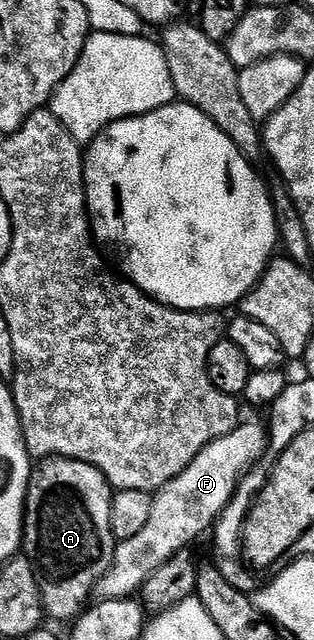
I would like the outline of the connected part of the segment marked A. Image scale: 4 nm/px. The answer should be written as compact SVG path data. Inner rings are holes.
M56 455L42 460L33 470L33 476L29 478L29 493L25 497L25 531L23 534L23 553L28 557L31 567L34 569L38 582L43 583L43 608L50 617L57 621L72 622L82 614L86 605L90 602L89 596L94 595L94 586L104 578L106 572L112 567L113 557L116 555L118 540L113 536L111 527L111 507L113 506L114 490L109 484L109 480L100 473L94 465L89 465L86 461L75 461L71 457L58 457Z

